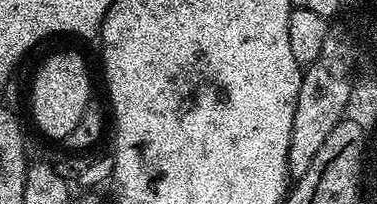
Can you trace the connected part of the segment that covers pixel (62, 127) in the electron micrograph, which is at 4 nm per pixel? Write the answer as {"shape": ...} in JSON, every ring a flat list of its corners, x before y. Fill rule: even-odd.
{"shape":[[57,50,54,54,49,54,37,66,37,71,33,74,33,87,29,90,29,110,33,113,33,122,49,138,64,140,75,132,87,104,91,100,93,82,89,79,89,66,85,63,85,58,81,54,76,54,73,50]]}

